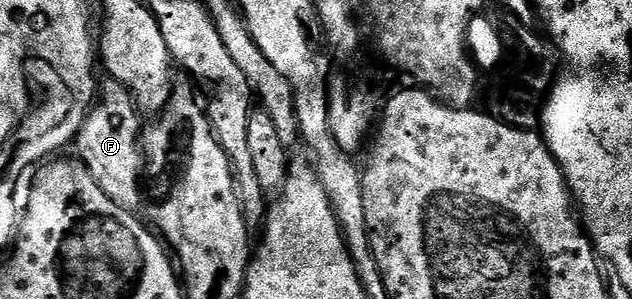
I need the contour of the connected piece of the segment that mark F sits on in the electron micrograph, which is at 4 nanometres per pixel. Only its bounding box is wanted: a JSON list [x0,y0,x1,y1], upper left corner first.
[76,83,144,211]

